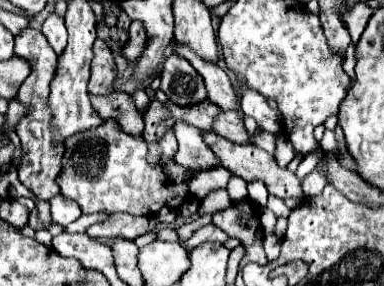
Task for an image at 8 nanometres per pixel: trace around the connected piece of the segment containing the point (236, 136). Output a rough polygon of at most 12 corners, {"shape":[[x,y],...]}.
{"shape":[[221,111],[213,131],[235,143],[251,143],[243,115]]}

